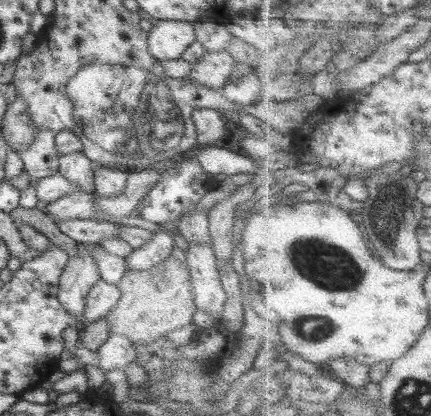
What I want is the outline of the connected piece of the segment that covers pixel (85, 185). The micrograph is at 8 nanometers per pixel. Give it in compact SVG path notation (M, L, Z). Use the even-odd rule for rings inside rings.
M82 152L56 156L59 162L59 173L77 187L80 192L95 192L95 165Z

